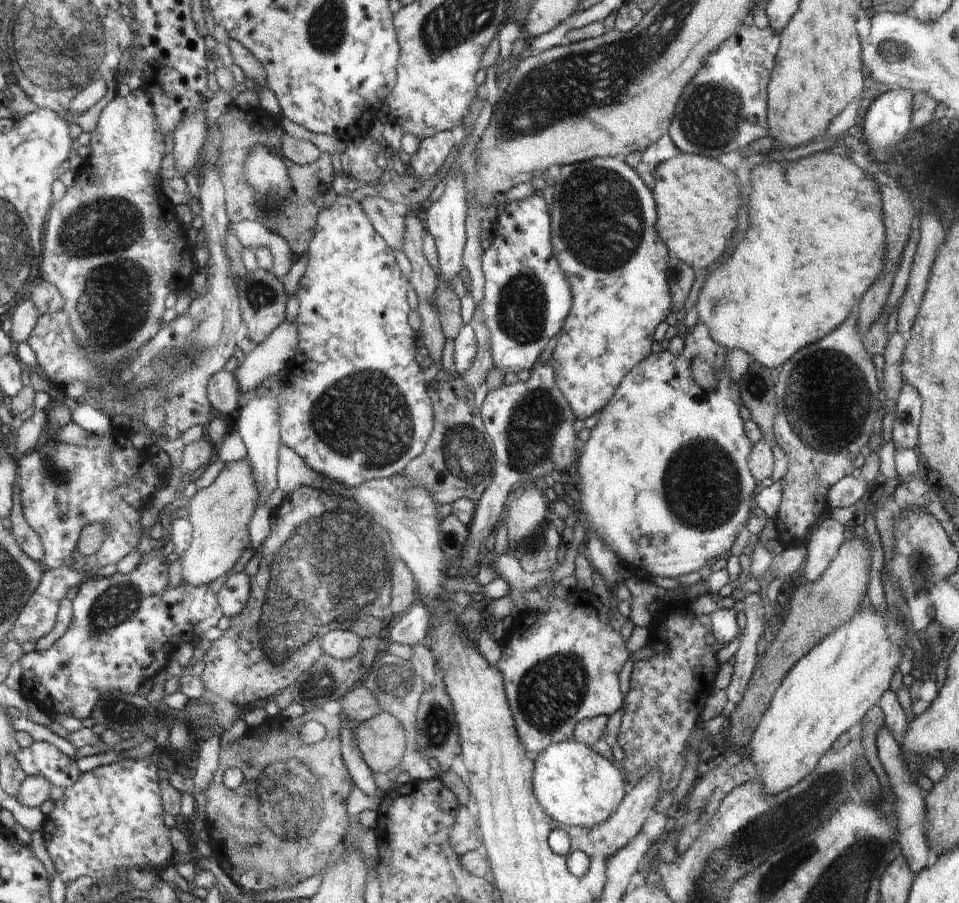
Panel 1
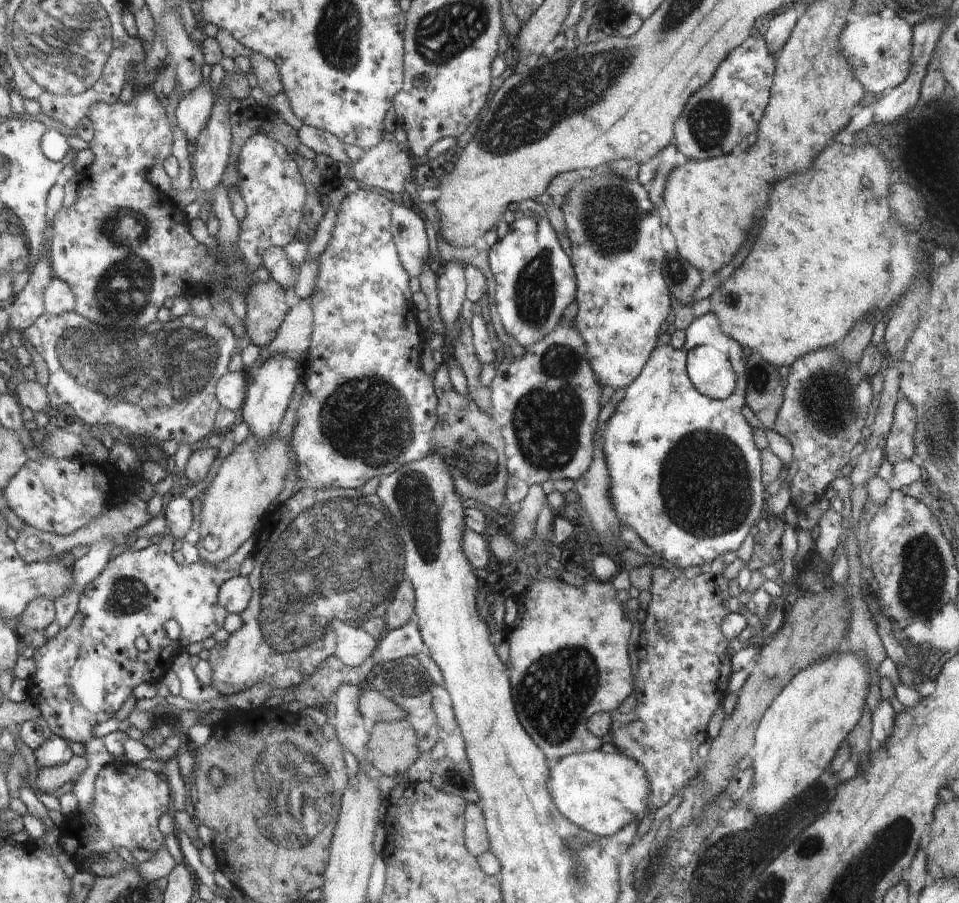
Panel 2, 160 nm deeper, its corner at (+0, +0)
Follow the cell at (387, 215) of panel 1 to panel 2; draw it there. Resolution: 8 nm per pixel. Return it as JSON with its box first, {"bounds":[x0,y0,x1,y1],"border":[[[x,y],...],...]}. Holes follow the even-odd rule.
{"bounds":[392,204,433,278],"border":[[[393,204],[392,227],[394,241],[403,261],[403,267],[411,277],[419,278],[426,264],[433,264],[428,250],[428,237],[424,228],[425,218],[413,206]]]}

